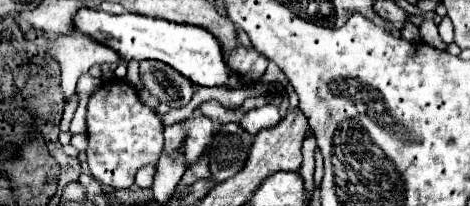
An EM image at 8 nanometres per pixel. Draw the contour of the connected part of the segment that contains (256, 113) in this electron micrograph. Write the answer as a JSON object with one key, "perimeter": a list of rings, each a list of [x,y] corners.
{"perimeter":[[[267,104],[267,106],[261,106],[261,108],[253,108],[249,110],[243,120],[239,122],[241,128],[249,134],[257,134],[259,130],[265,130],[265,128],[273,128],[281,122],[281,116],[279,116],[279,110],[277,106],[273,104]]]}

